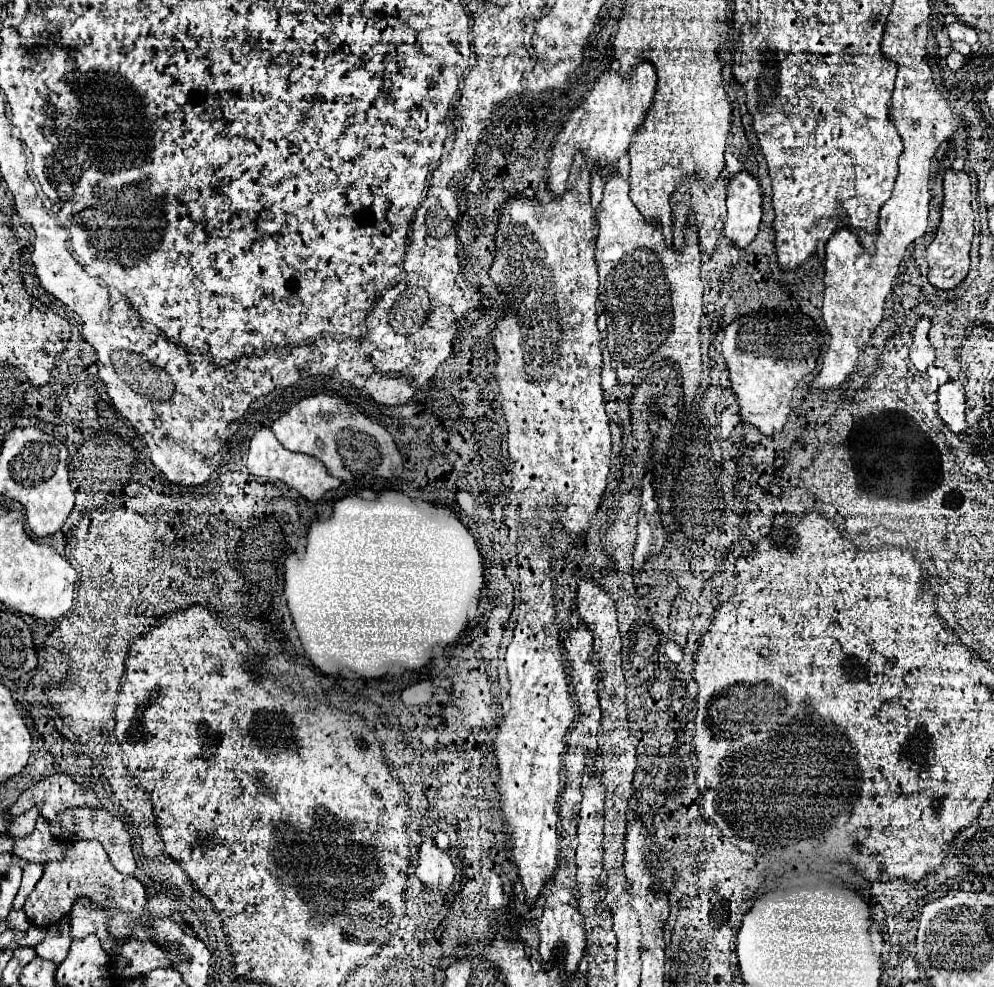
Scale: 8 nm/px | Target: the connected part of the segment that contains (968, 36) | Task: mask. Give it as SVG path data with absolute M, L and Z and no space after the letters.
M960 21L948 25L948 35L952 41L966 41L968 45L974 45L978 41L978 33L972 27L962 25Z

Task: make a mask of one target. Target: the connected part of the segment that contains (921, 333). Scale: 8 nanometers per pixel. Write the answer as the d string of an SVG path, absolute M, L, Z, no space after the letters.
M924 317L916 323L916 329L912 331L912 347L908 355L918 371L928 371L928 367L934 365L936 361L936 351L928 341L928 329L930 329L930 319Z

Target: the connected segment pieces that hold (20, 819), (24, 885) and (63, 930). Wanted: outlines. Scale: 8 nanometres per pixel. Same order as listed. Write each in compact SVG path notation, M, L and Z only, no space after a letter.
M34 807L34 809L28 809L26 813L18 815L18 817L12 821L12 825L10 825L10 833L12 833L14 837L28 835L28 833L34 829L34 825L36 825L36 819L38 819L38 807Z
M26 863L24 867L24 873L22 873L22 883L20 883L20 889L18 889L18 895L14 899L14 909L20 909L24 907L24 901L26 897L32 893L34 885L40 881L42 877L42 863Z
M60 921L52 927L48 927L46 931L46 937L40 945L36 945L36 953L44 959L52 959L54 963L60 963L68 949L70 949L70 943L72 943L72 935L70 935L70 927L66 921Z

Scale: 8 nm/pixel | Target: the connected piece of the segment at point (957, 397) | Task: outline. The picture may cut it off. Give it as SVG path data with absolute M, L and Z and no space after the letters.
M962 381L944 383L938 389L938 413L954 433L962 433L966 427L964 409L966 409L966 397Z

